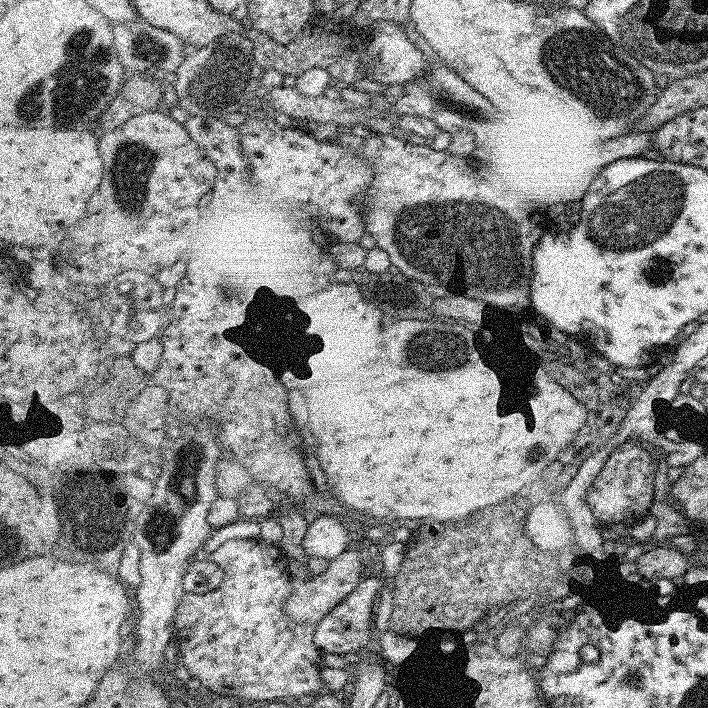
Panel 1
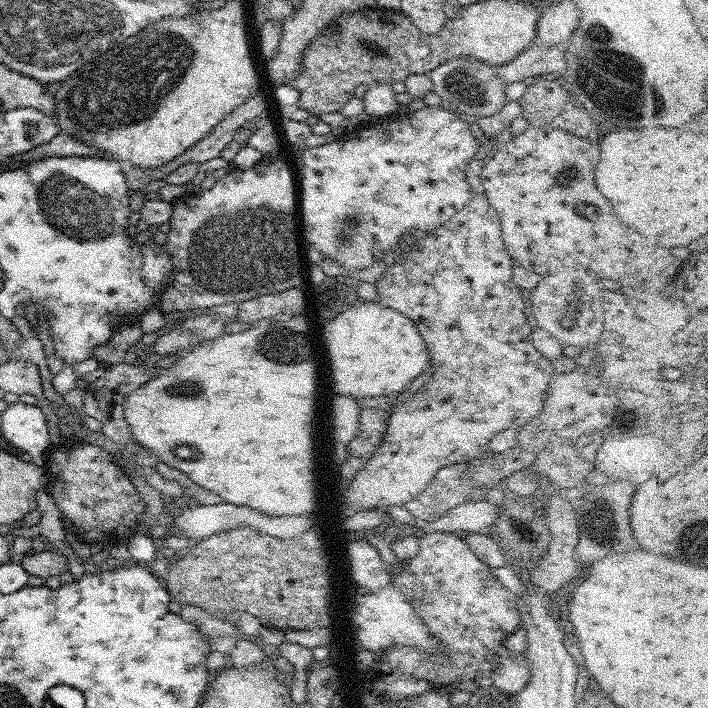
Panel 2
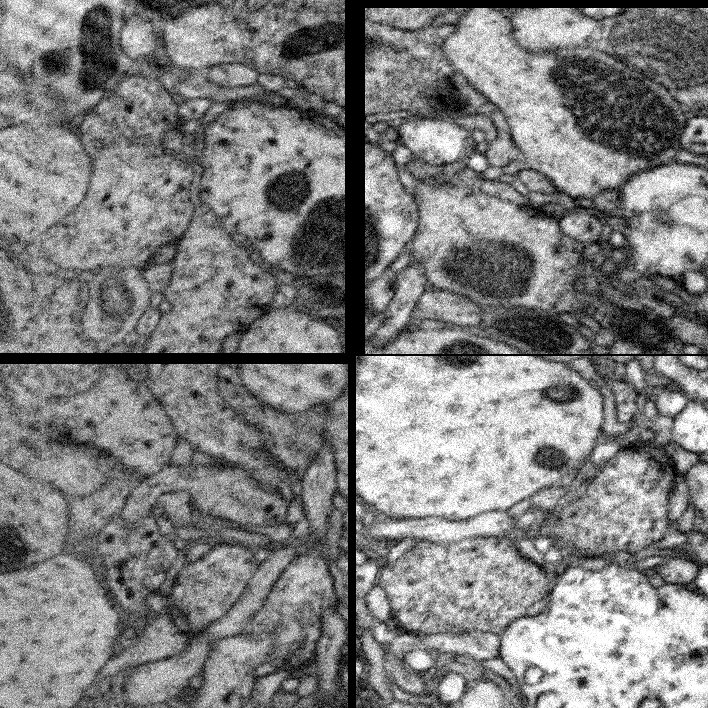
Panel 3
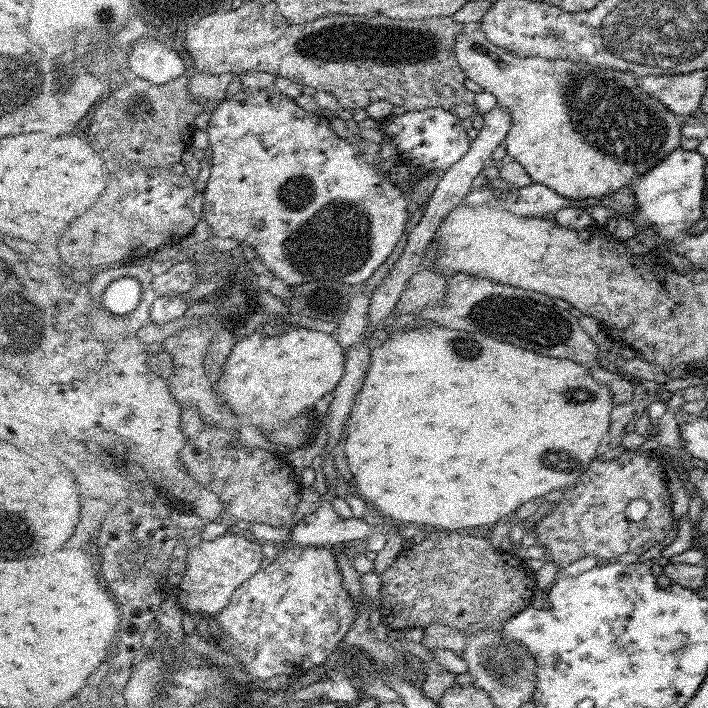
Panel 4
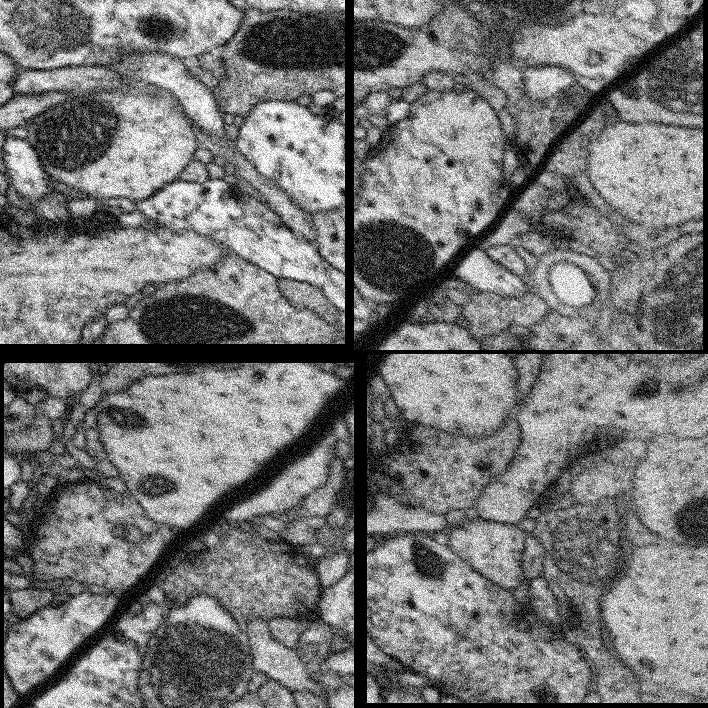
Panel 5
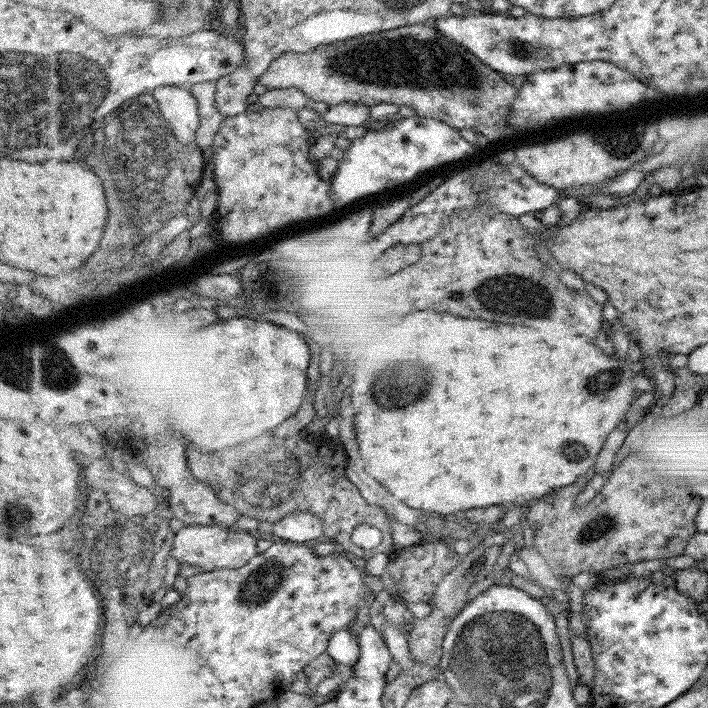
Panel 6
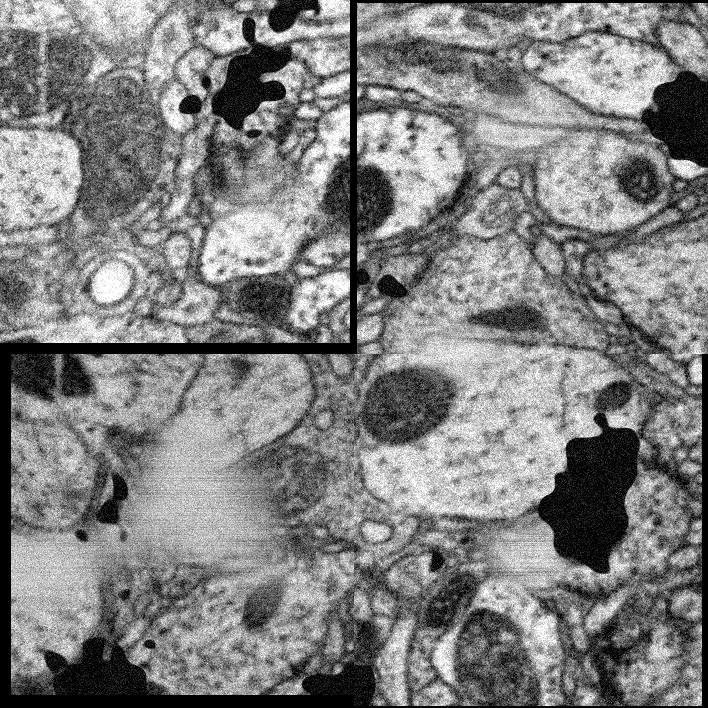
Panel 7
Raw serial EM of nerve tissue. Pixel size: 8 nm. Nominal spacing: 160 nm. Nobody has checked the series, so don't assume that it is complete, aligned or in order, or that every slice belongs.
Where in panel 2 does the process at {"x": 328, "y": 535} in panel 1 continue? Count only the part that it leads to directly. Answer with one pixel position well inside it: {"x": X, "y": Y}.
{"x": 359, "y": 564}

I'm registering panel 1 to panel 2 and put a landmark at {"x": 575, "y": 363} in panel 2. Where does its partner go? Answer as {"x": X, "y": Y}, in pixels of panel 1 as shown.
{"x": 124, "y": 362}

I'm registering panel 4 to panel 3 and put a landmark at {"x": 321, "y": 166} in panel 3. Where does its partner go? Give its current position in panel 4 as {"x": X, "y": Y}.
{"x": 331, "y": 168}

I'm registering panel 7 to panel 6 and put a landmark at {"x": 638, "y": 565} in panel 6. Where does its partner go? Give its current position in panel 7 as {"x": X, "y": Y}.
{"x": 634, "y": 571}

